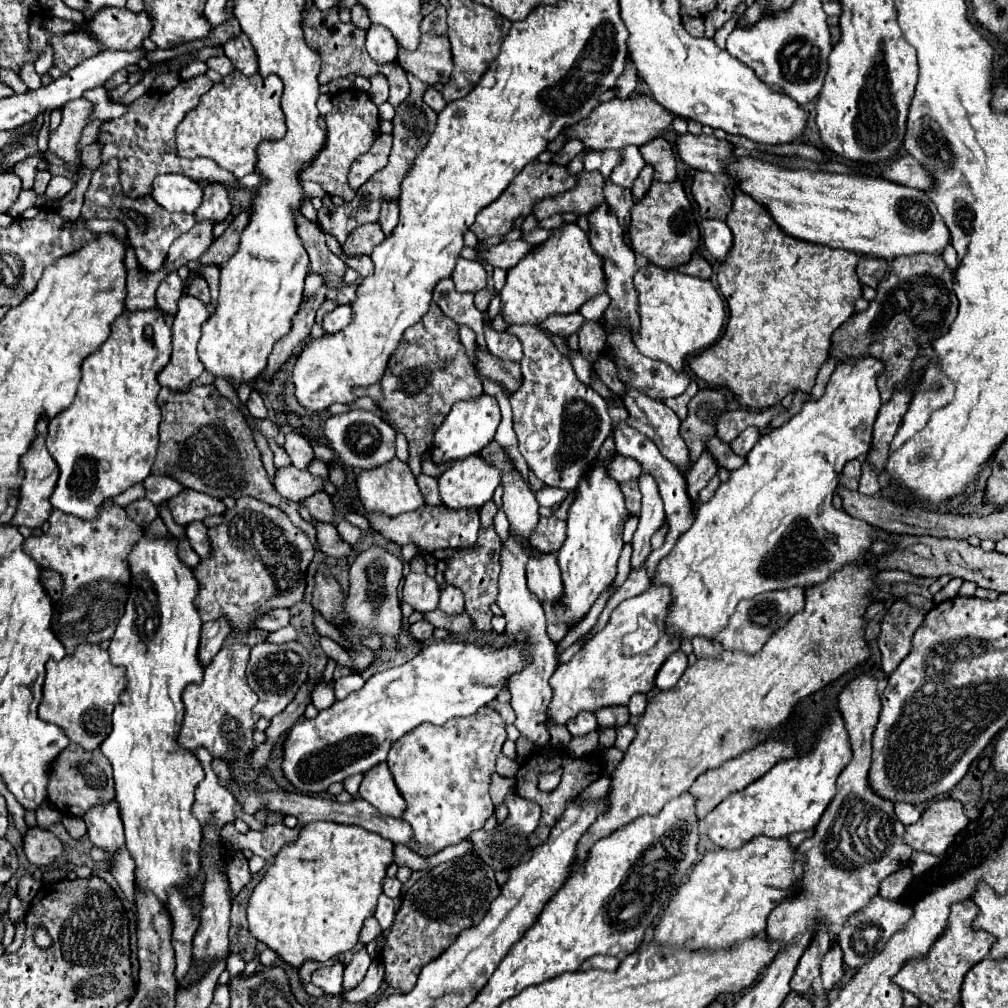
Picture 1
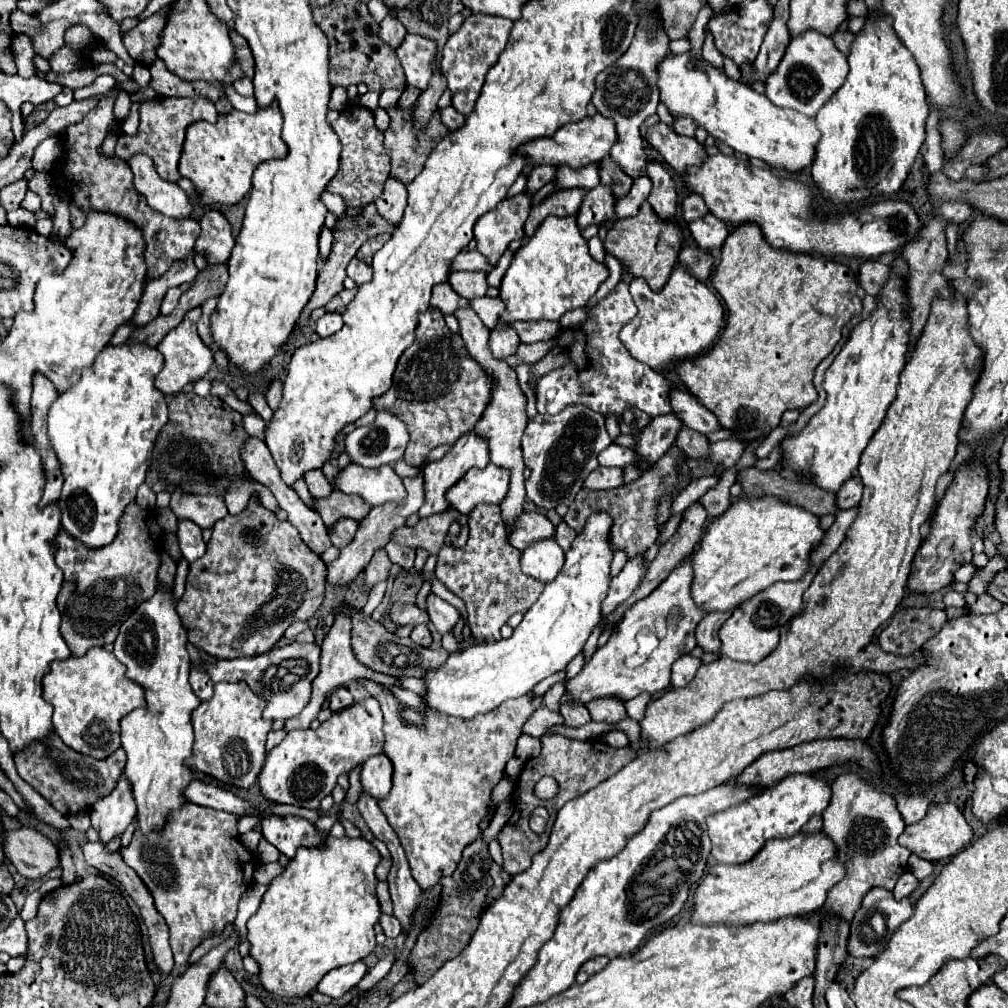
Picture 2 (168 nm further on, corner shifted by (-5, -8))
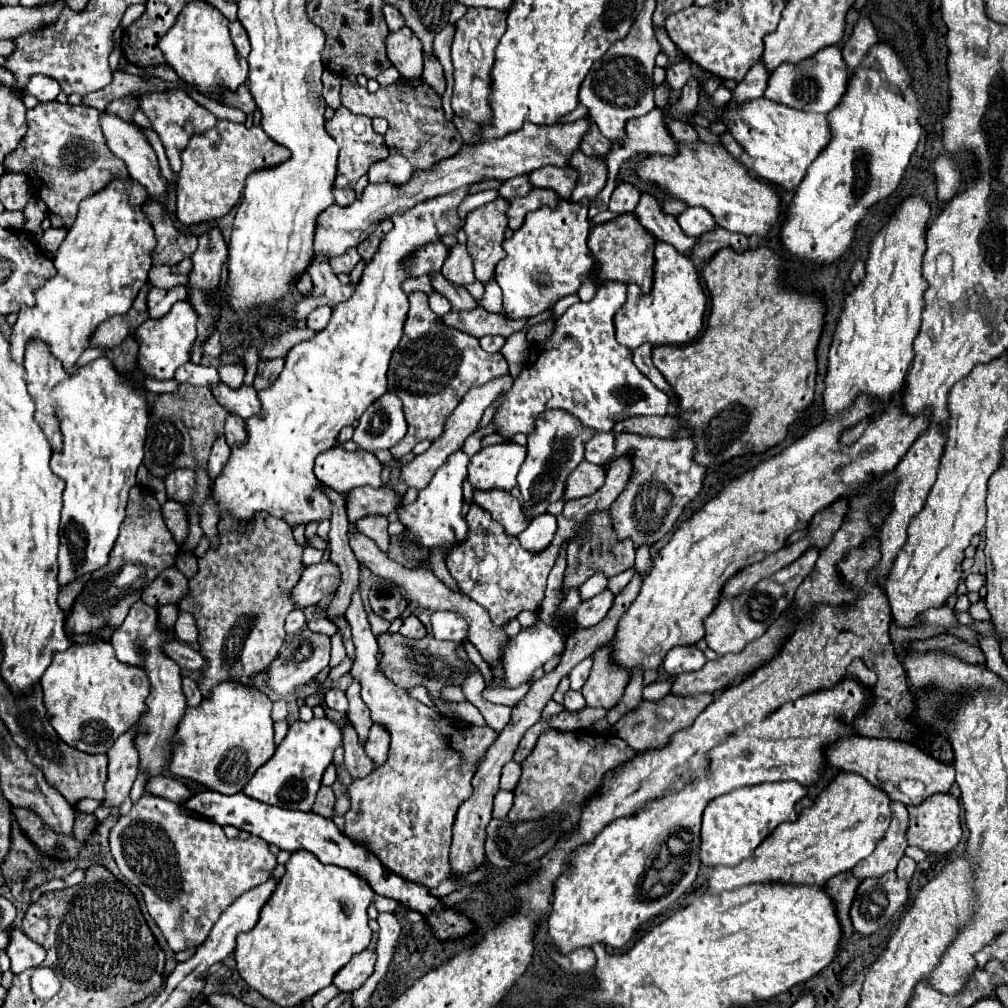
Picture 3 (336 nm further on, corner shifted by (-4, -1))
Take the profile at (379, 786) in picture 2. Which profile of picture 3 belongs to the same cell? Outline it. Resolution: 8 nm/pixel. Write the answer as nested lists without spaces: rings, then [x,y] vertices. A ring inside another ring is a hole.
[[[374,723],[372,729],[370,729],[370,735],[364,743],[364,749],[366,749],[366,755],[378,765],[382,765],[388,757],[388,743],[390,743],[390,733],[388,729],[384,729],[384,725],[378,725]]]

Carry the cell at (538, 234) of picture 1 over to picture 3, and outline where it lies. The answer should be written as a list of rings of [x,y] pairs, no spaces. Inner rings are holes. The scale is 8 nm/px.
[[[496,281],[486,283],[486,291],[484,291],[484,297],[482,297],[480,305],[486,311],[492,311],[492,313],[500,313],[502,311],[502,291],[496,285]]]

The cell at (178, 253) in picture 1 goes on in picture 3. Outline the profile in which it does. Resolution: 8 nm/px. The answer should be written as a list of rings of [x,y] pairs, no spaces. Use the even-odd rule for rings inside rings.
[[[150,283],[144,285],[144,289],[140,289],[136,301],[132,303],[130,311],[124,315],[116,315],[108,321],[104,321],[104,325],[96,327],[94,335],[90,337],[90,345],[88,347],[102,347],[102,349],[114,349],[118,347],[136,327],[140,327],[146,319],[148,319],[148,309],[146,309],[146,295],[148,295],[148,287],[152,287]]]

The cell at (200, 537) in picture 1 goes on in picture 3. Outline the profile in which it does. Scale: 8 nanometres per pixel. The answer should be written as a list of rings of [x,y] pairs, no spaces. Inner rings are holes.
[[[166,501],[162,505],[162,517],[164,517],[166,527],[176,537],[176,543],[184,541],[184,537],[188,535],[188,519],[186,519],[184,507],[178,501]]]

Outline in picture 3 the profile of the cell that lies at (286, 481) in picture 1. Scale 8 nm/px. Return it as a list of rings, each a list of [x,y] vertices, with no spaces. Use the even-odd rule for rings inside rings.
[[[382,485],[378,489],[374,487],[358,487],[348,493],[348,519],[350,523],[356,523],[360,517],[368,513],[380,513],[390,515],[398,505],[402,505],[400,495],[390,489],[388,485]]]

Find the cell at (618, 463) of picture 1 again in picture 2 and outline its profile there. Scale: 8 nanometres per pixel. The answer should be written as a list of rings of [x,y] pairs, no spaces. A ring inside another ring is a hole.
[[[599,466],[589,474],[589,480],[585,480],[585,488],[591,490],[609,490],[625,484],[623,480],[623,470],[621,468],[605,468]]]

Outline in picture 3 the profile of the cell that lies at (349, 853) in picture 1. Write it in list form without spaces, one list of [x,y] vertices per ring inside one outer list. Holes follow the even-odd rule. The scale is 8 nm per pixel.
[[[294,851],[286,863],[286,873],[276,887],[276,893],[260,911],[260,921],[248,933],[238,935],[238,945],[234,951],[236,969],[246,985],[256,989],[264,999],[280,1007],[296,1007],[310,999],[320,989],[332,983],[332,977],[370,943],[372,929],[368,927],[368,905],[374,893],[348,869],[322,865],[316,855],[308,851]]]

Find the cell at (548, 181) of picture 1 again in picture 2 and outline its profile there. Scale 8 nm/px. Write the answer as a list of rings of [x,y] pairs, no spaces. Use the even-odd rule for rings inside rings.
[[[521,192],[513,198],[503,200],[495,210],[489,210],[475,224],[477,250],[489,260],[497,262],[507,250],[509,242],[521,238],[523,224],[529,216],[531,194]]]

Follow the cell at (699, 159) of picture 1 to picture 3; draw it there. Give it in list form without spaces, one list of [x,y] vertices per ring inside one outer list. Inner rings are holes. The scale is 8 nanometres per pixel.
[[[654,109],[652,113],[644,115],[644,117],[636,117],[636,119],[630,119],[626,123],[626,133],[620,141],[612,141],[612,149],[608,151],[608,157],[606,157],[606,167],[608,169],[607,182],[604,189],[597,195],[596,199],[591,202],[588,217],[592,219],[594,216],[605,209],[607,209],[610,197],[616,188],[616,175],[618,175],[618,169],[624,161],[632,159],[634,155],[638,153],[660,153],[660,155],[672,155],[676,153],[676,141],[674,137],[670,135],[670,131],[666,129],[664,125],[664,113],[662,109]]]

